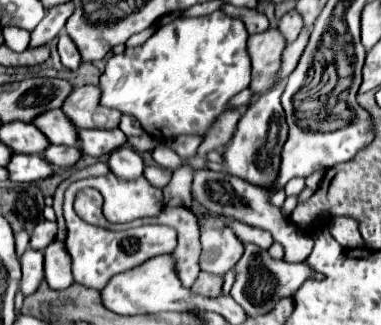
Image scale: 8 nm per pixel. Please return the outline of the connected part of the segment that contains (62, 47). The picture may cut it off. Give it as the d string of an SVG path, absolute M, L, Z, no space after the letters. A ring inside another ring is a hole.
M61 32L61 34L59 34L59 46L57 46L57 50L59 50L61 62L63 62L65 68L69 68L69 70L79 68L81 56L79 56L79 52L77 52L73 40L67 36L67 32Z

